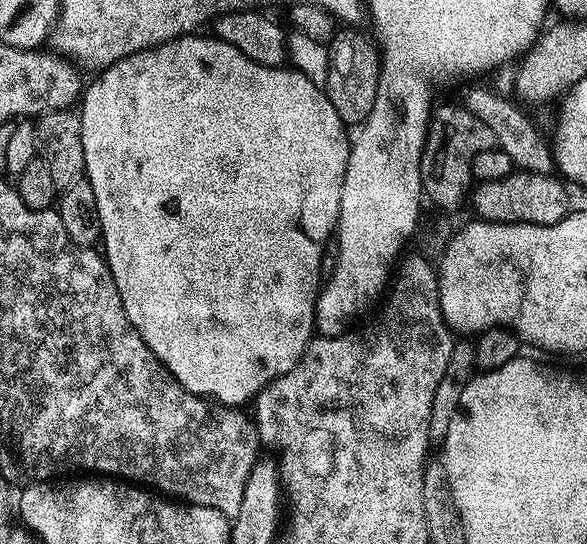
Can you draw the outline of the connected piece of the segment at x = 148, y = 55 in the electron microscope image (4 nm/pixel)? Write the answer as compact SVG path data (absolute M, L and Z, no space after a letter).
M203 35L179 37L152 49L142 49L102 70L81 94L81 147L85 151L85 176L93 187L101 219L101 252L117 283L117 295L121 295L129 323L133 323L141 339L145 339L145 347L157 355L185 391L228 407L243 407L270 381L285 375L285 371L293 371L316 332L315 308L321 288L323 252L339 223L341 187L353 141L350 136L347 138L348 126L333 111L326 92L294 67L262 65L217 36L199 36Z

